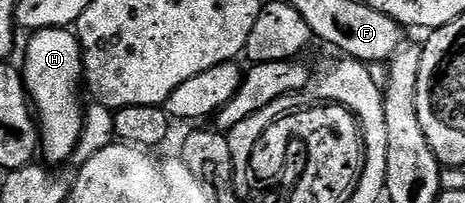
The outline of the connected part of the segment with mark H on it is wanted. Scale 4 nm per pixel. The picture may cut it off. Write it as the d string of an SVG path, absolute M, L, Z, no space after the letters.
M65 26L37 29L29 37L21 76L25 92L36 110L41 158L44 157L47 164L55 165L75 156L84 130L86 111L78 99L78 87L81 88L83 80L83 53L75 32Z

